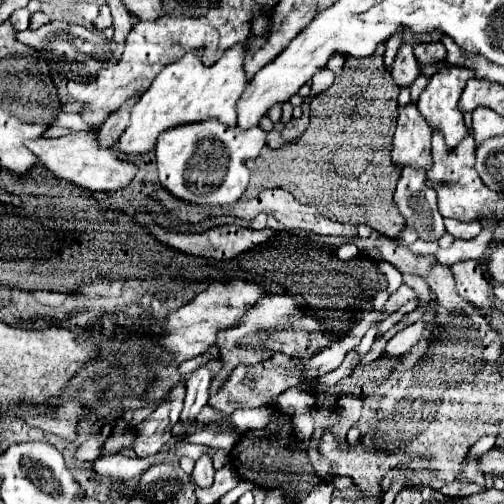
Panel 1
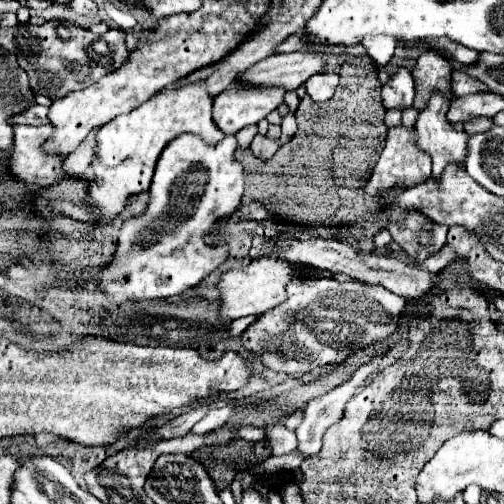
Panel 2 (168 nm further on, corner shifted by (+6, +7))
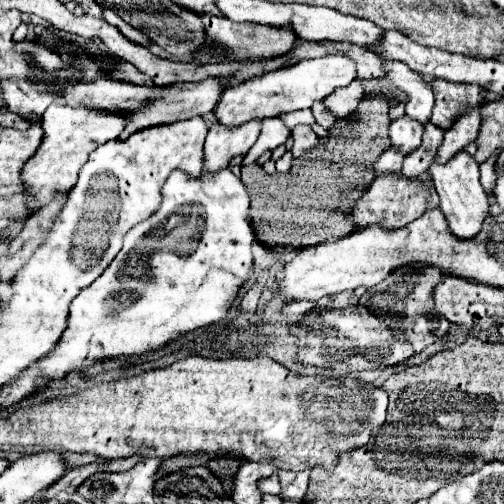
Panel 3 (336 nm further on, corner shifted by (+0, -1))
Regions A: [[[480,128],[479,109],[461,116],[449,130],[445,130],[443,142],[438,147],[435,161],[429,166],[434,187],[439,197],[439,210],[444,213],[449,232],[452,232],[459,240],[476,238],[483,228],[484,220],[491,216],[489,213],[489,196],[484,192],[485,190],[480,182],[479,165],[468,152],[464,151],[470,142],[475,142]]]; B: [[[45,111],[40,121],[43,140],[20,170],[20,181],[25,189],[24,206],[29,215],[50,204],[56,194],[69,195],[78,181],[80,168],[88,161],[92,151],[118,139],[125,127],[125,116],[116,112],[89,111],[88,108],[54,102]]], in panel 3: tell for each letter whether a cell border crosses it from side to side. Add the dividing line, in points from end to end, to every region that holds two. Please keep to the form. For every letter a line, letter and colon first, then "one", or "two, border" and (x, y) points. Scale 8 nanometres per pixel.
A: two, border (463, 151), (456, 153), (446, 163), (435, 161)
B: one

